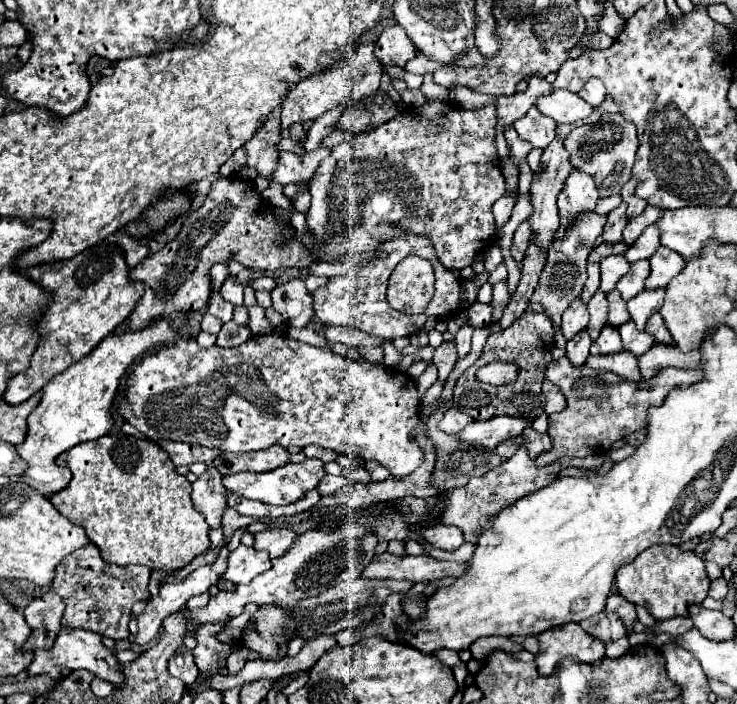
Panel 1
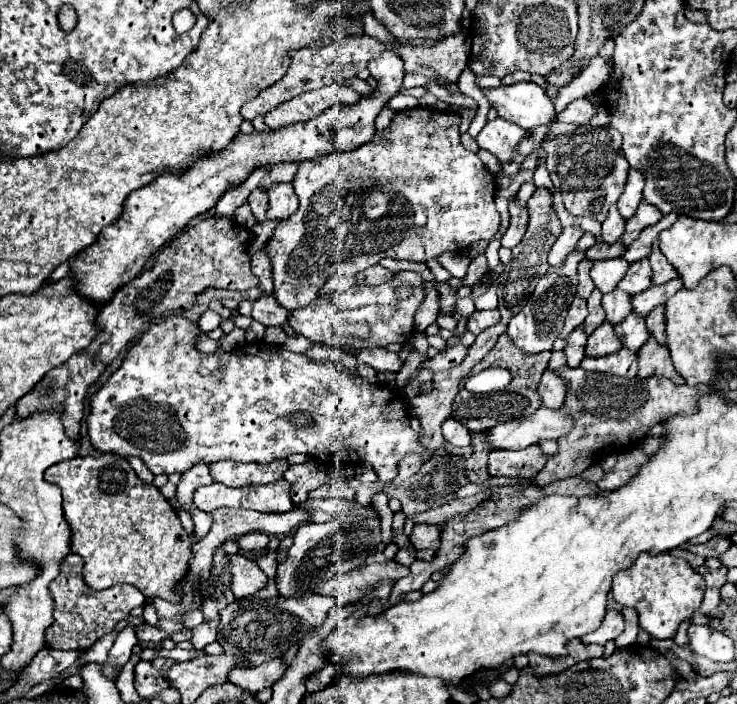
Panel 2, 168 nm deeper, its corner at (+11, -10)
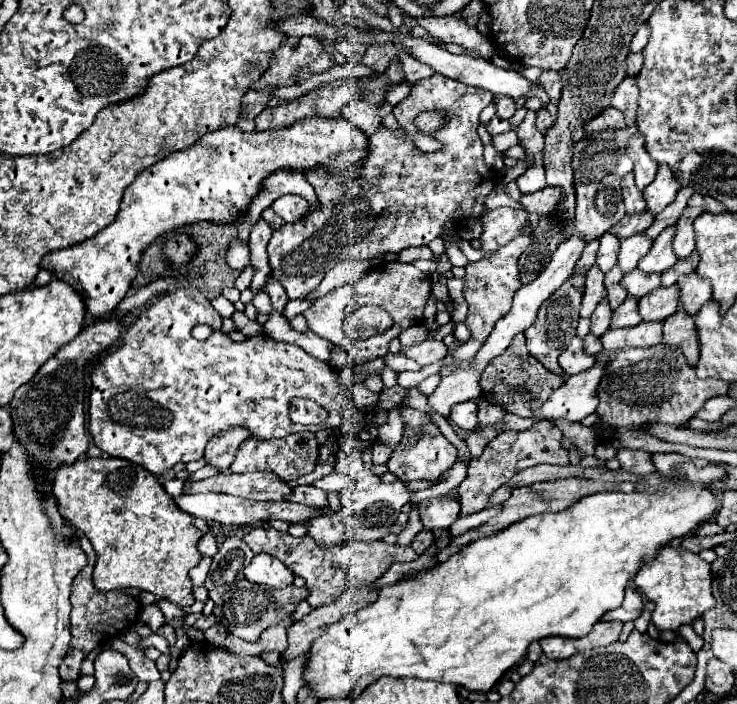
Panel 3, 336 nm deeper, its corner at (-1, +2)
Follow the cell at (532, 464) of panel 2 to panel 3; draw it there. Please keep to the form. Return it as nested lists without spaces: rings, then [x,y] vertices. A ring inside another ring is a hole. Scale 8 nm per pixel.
[[[540,420],[530,430],[524,430],[524,432],[508,430],[508,432],[498,434],[492,442],[486,444],[482,456],[472,458],[468,464],[468,476],[458,486],[458,500],[462,506],[460,516],[468,516],[468,514],[484,510],[492,492],[498,490],[502,484],[506,484],[508,476],[514,476],[516,472],[520,472],[524,468],[530,468],[530,466],[536,466],[542,462],[568,466],[570,456],[568,456],[568,450],[560,446],[560,440],[562,440],[562,432],[550,420]]]

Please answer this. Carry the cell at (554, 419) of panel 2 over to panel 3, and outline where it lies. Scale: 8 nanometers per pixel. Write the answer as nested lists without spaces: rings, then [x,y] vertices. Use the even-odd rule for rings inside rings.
[[[598,360],[592,368],[570,376],[544,404],[534,412],[538,420],[558,420],[566,418],[578,422],[592,414],[598,406],[596,388],[604,376],[606,360]]]

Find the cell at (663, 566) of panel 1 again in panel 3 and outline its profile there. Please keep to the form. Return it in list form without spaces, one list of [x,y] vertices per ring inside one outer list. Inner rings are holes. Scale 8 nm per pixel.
[[[664,546],[656,552],[654,558],[644,560],[642,568],[634,578],[636,586],[648,600],[656,604],[652,612],[652,622],[658,630],[678,630],[684,624],[692,624],[702,618],[704,612],[714,608],[712,596],[712,572],[710,564],[704,562],[698,554],[692,554],[684,548]]]

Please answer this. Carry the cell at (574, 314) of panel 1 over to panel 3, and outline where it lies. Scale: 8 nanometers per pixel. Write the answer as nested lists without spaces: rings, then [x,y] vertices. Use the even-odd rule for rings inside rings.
[[[592,266],[586,272],[586,286],[584,286],[584,296],[582,296],[582,308],[580,308],[580,316],[592,316],[594,308],[598,306],[598,302],[606,298],[606,288],[604,288],[604,274],[600,272],[600,268]]]

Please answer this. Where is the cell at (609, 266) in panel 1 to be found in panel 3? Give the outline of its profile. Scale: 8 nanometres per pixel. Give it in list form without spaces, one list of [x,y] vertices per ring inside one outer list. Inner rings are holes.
[[[644,232],[624,238],[620,246],[620,254],[618,254],[618,266],[622,268],[622,272],[624,274],[632,272],[638,266],[640,258],[650,252],[650,248],[652,248],[652,240],[648,240]]]

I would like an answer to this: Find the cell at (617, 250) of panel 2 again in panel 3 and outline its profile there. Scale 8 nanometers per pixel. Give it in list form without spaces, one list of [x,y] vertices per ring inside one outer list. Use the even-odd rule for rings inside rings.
[[[642,212],[642,214],[636,214],[636,216],[624,216],[616,224],[616,228],[612,228],[610,232],[616,234],[618,238],[628,238],[632,234],[638,234],[638,232],[644,232],[646,228],[650,228],[652,220],[654,220],[654,216],[648,214],[648,212]]]

